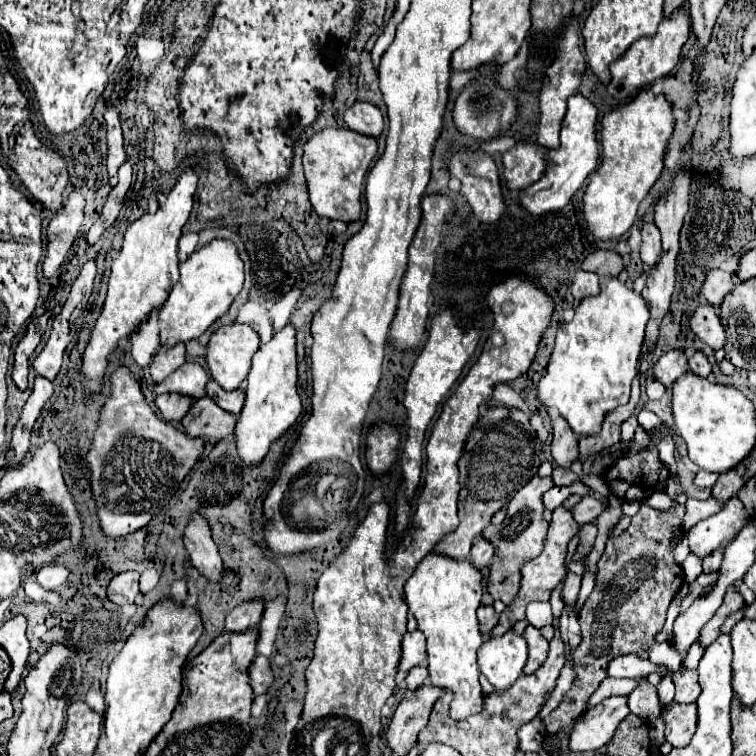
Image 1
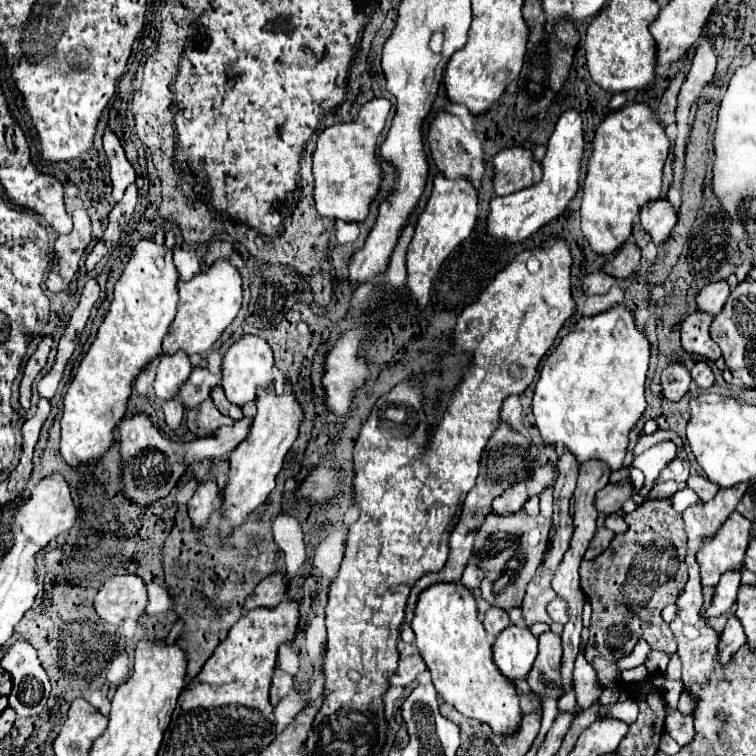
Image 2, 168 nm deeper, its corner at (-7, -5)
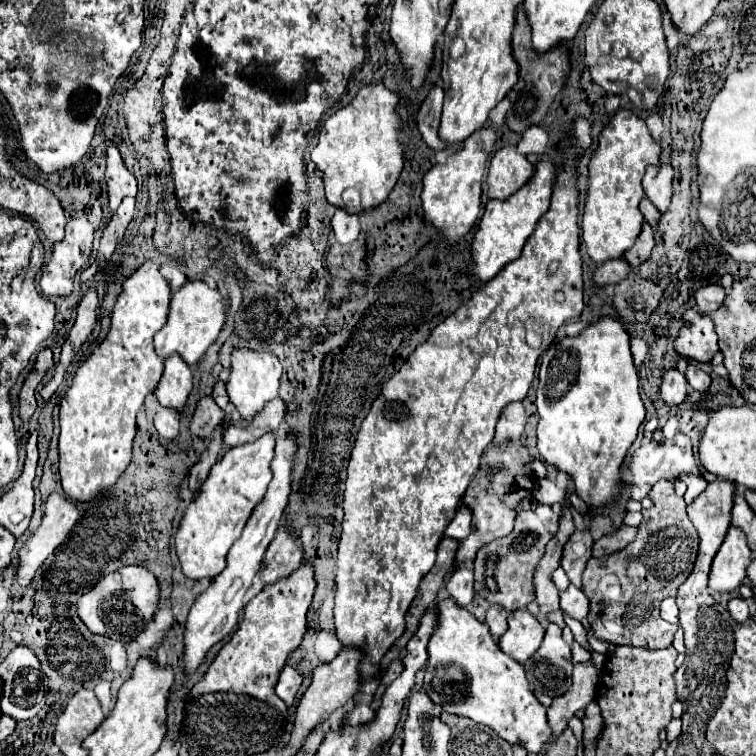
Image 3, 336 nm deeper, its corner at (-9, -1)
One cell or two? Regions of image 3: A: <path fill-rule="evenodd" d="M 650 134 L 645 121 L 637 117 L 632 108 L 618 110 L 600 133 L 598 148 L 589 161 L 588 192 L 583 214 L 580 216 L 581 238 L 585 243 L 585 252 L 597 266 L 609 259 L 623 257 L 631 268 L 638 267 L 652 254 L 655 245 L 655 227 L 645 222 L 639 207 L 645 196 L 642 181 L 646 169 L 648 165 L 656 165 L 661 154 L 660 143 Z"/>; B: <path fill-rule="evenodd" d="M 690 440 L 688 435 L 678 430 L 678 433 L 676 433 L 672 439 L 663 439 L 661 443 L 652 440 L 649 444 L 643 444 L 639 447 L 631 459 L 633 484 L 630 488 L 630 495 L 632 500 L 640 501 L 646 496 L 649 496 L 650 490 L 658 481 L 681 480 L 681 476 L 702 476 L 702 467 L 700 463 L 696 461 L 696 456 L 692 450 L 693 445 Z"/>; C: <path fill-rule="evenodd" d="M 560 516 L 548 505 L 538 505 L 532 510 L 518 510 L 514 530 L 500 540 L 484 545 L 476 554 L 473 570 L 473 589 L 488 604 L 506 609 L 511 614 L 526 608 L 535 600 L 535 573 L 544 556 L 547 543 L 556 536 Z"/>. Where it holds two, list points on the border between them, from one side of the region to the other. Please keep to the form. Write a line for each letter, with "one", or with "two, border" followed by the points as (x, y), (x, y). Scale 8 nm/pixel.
A: two, border (645, 222), (641, 226), (634, 244), (623, 256)
B: one
C: one

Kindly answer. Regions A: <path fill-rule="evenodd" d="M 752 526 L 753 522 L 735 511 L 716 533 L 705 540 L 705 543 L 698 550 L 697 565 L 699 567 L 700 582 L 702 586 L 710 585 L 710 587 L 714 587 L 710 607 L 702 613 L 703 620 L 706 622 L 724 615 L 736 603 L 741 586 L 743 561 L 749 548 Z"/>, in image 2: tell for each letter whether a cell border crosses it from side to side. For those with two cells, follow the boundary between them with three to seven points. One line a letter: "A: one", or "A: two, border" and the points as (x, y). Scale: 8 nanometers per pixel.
A: two, border (741, 567), (734, 567), (725, 571), (714, 586)

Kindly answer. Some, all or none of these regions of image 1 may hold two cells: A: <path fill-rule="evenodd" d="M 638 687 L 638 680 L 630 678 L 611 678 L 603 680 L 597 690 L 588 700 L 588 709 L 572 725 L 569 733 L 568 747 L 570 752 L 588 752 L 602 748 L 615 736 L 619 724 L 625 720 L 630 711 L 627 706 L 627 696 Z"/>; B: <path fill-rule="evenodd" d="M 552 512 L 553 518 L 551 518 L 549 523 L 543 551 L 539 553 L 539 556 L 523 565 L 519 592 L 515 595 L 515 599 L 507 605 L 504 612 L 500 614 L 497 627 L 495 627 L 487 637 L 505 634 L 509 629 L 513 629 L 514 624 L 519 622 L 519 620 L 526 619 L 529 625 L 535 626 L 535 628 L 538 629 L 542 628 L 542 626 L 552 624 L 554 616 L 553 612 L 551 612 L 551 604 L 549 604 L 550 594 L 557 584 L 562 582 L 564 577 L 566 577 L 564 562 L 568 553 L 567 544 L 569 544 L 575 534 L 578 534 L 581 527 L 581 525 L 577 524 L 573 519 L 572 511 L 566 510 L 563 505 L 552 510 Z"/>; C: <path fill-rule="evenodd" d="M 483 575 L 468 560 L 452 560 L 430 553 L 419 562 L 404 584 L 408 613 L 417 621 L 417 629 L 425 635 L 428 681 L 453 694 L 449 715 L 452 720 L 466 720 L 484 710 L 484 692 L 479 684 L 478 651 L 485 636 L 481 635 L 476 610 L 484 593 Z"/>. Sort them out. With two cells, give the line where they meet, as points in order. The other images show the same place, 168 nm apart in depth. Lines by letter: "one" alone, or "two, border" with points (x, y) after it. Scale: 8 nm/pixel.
A: two, border (626, 696), (621, 694), (611, 695), (605, 697), (593, 707), (588, 708)
B: two, border (548, 601), (532, 601), (525, 609), (526, 618)
C: one

